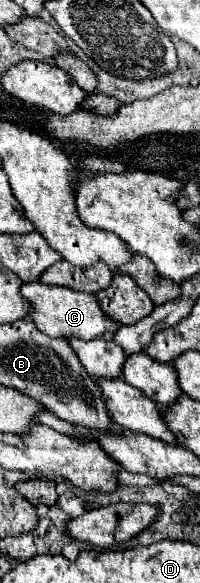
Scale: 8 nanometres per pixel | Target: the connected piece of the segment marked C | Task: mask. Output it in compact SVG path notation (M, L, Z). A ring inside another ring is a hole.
M27 282L21 286L21 294L33 304L31 310L31 320L45 332L47 336L53 338L81 338L81 340L93 340L97 336L103 336L105 332L117 332L121 326L113 318L101 312L99 300L95 294L85 294L77 292L65 286L47 286L41 282Z

